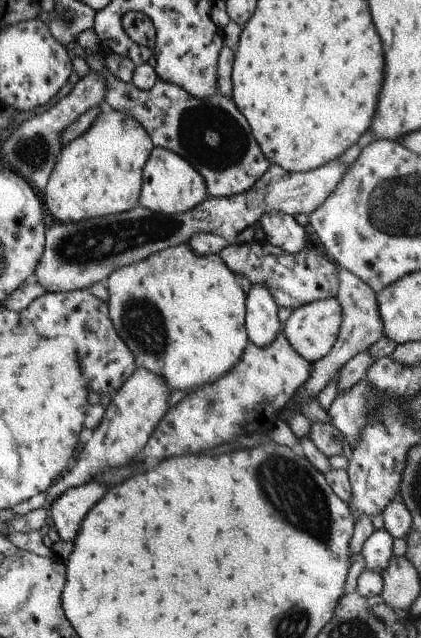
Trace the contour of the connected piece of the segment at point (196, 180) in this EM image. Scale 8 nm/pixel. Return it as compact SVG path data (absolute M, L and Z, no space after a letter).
M153 147L142 168L137 204L154 213L179 214L195 208L208 197L203 177L184 158L166 148Z

